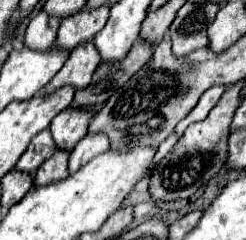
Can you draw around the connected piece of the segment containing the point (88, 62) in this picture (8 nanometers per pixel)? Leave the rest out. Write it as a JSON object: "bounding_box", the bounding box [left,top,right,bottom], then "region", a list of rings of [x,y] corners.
{"bounding_box":[44,41,100,95],"region":[[[92,41],[78,45],[68,61],[64,63],[64,67],[54,75],[54,79],[44,87],[44,93],[50,95],[60,87],[72,85],[76,91],[78,89],[86,89],[92,81],[92,73],[96,71],[96,67],[100,65],[100,55],[96,53],[96,47],[92,45]]]}

